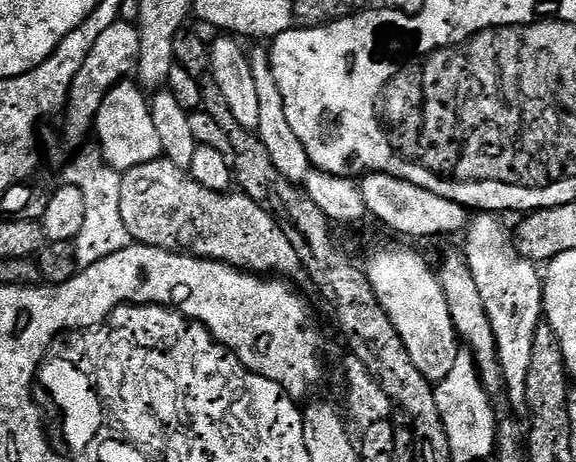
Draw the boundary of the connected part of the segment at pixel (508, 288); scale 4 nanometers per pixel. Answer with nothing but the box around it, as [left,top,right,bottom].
[463,212,543,408]

